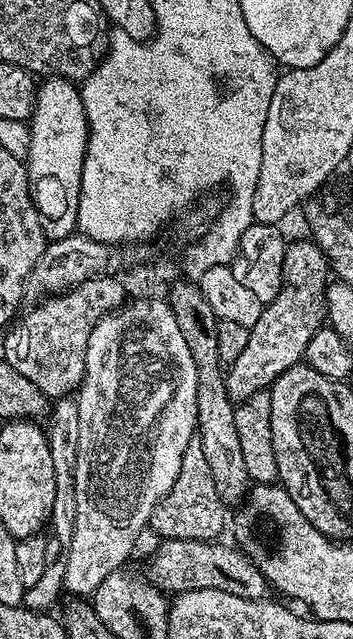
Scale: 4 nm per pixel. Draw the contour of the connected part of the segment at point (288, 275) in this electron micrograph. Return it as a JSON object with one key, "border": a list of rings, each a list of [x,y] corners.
{"border":[[[305,238],[297,244],[289,243],[284,250],[284,261],[282,262],[282,278],[284,284],[280,288],[278,298],[274,298],[262,310],[262,318],[254,322],[254,326],[248,329],[248,341],[246,350],[242,350],[242,355],[238,357],[238,362],[234,362],[226,372],[226,390],[229,398],[233,402],[239,402],[250,398],[254,394],[271,389],[272,383],[286,370],[290,370],[304,359],[306,342],[314,338],[314,334],[322,327],[326,320],[326,281],[323,276],[329,275],[330,261],[325,256],[320,245],[311,239]]]}

